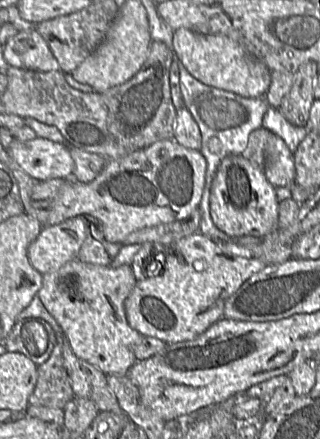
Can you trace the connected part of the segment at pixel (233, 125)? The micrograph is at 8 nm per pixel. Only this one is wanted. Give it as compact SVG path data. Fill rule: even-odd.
M180 61L178 68L183 106L188 109L200 129L202 136L200 152L207 162L205 187L199 205L201 220L199 232L216 243L234 242L242 246L259 244L262 238L253 236L230 238L214 225L210 215L210 192L221 161L229 155L241 154L245 150L250 133L262 127L263 117L270 106L264 97L245 98L229 91L207 86L195 79ZM211 137L217 137L221 141L221 150L217 153L212 153L208 148L208 141Z

